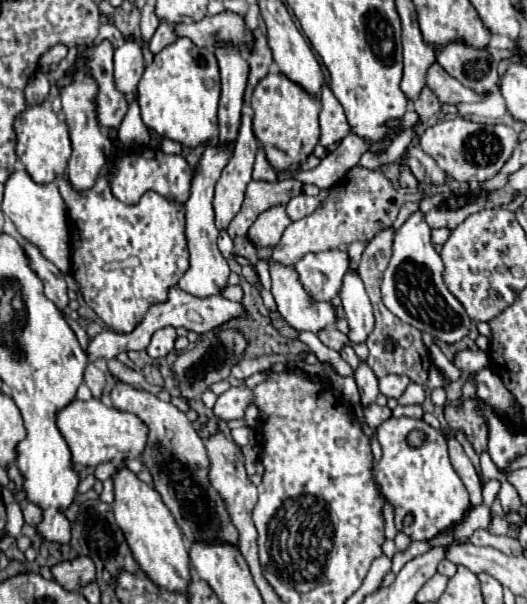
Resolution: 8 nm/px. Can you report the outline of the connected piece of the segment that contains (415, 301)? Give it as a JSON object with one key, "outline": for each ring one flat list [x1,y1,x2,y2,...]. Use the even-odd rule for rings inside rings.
{"outline":[[415,211,395,233,393,257,385,269,381,295,385,307,401,321,413,325,419,331,427,331,445,343,457,343,469,333,471,319,463,305,447,289,443,281,443,269,443,261,431,243,431,227,427,225,423,213]]}

